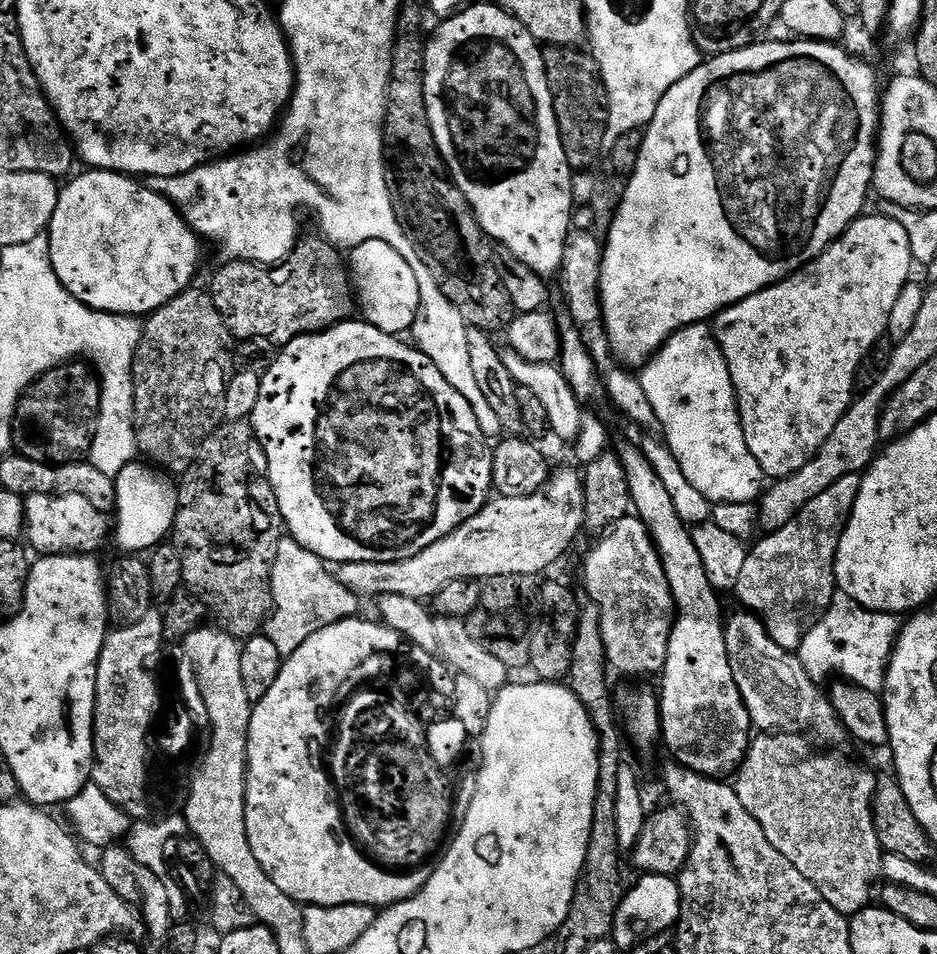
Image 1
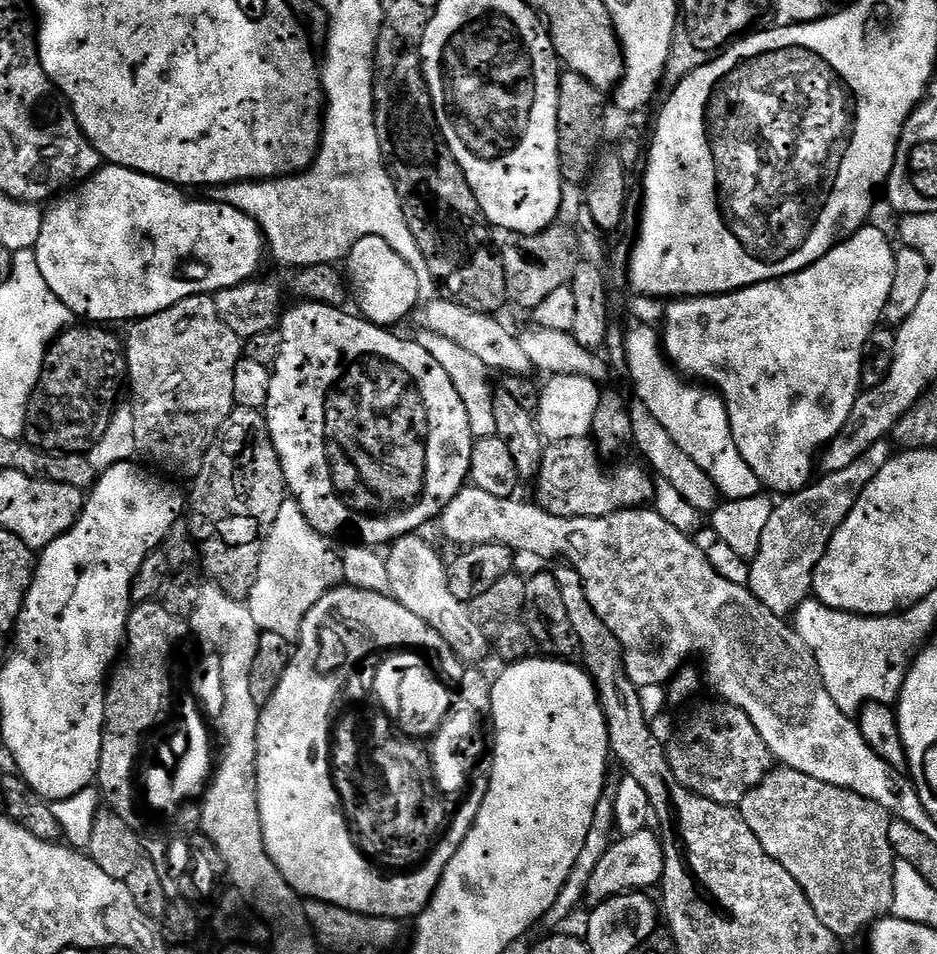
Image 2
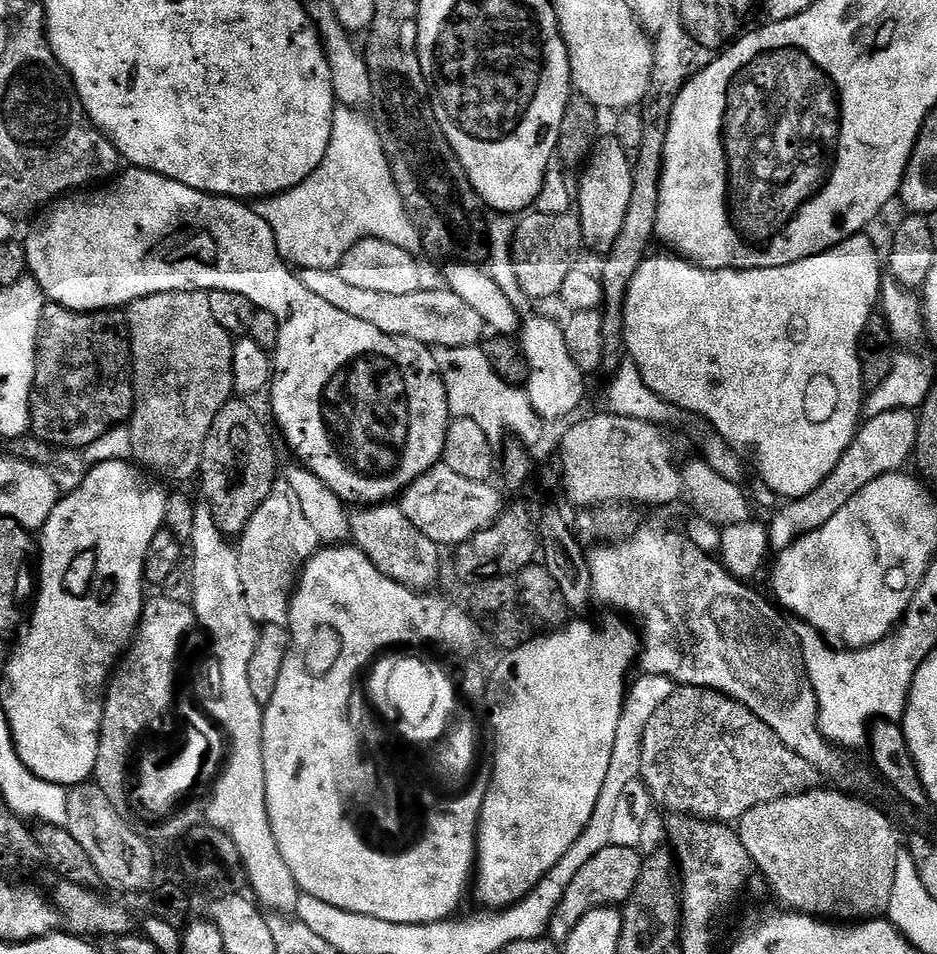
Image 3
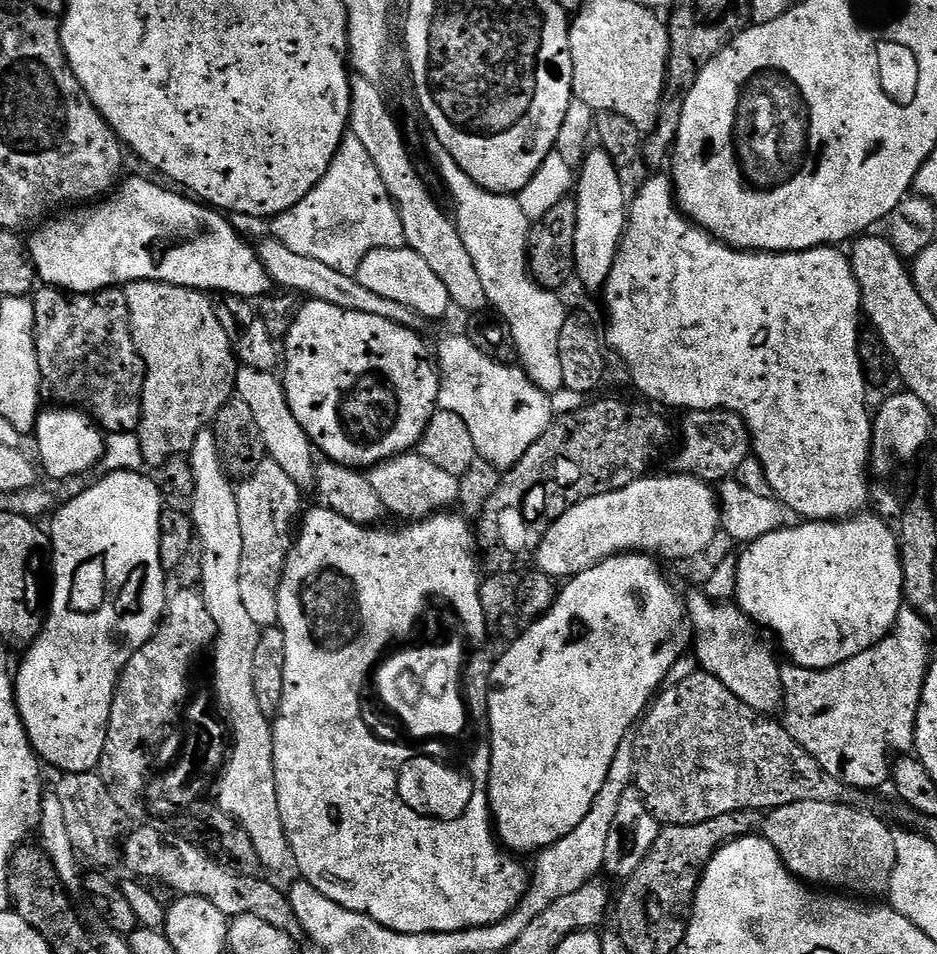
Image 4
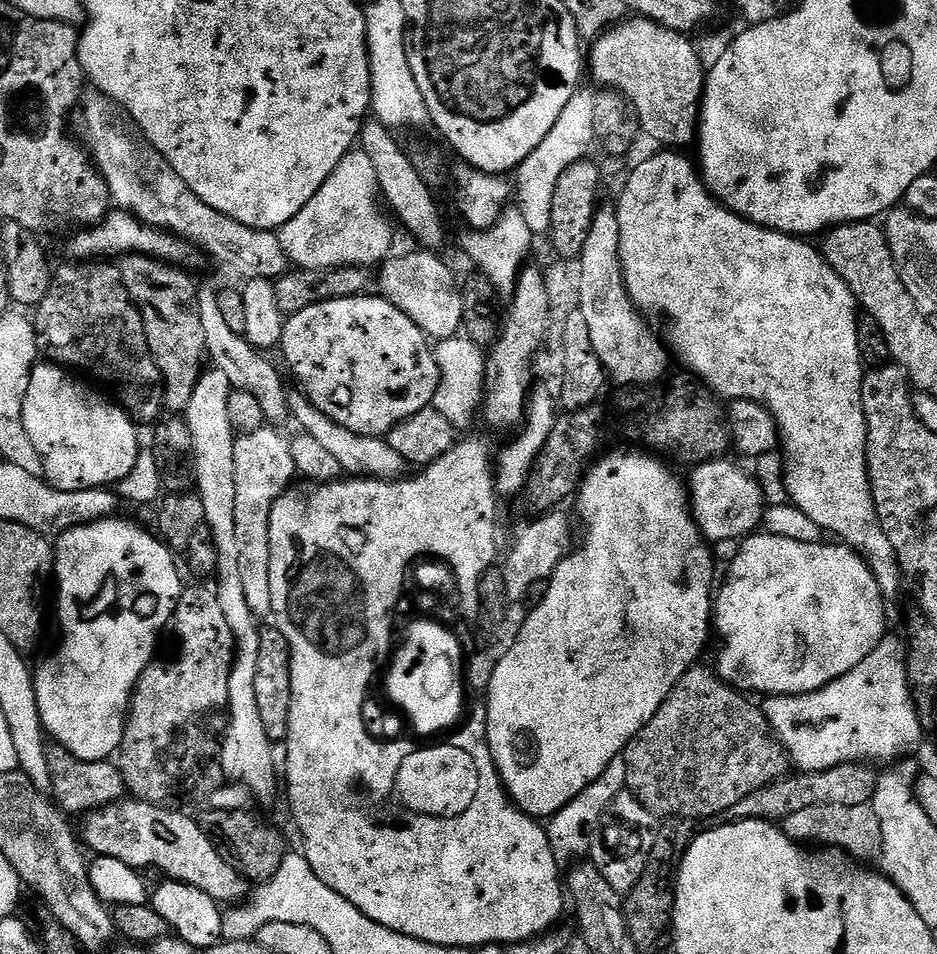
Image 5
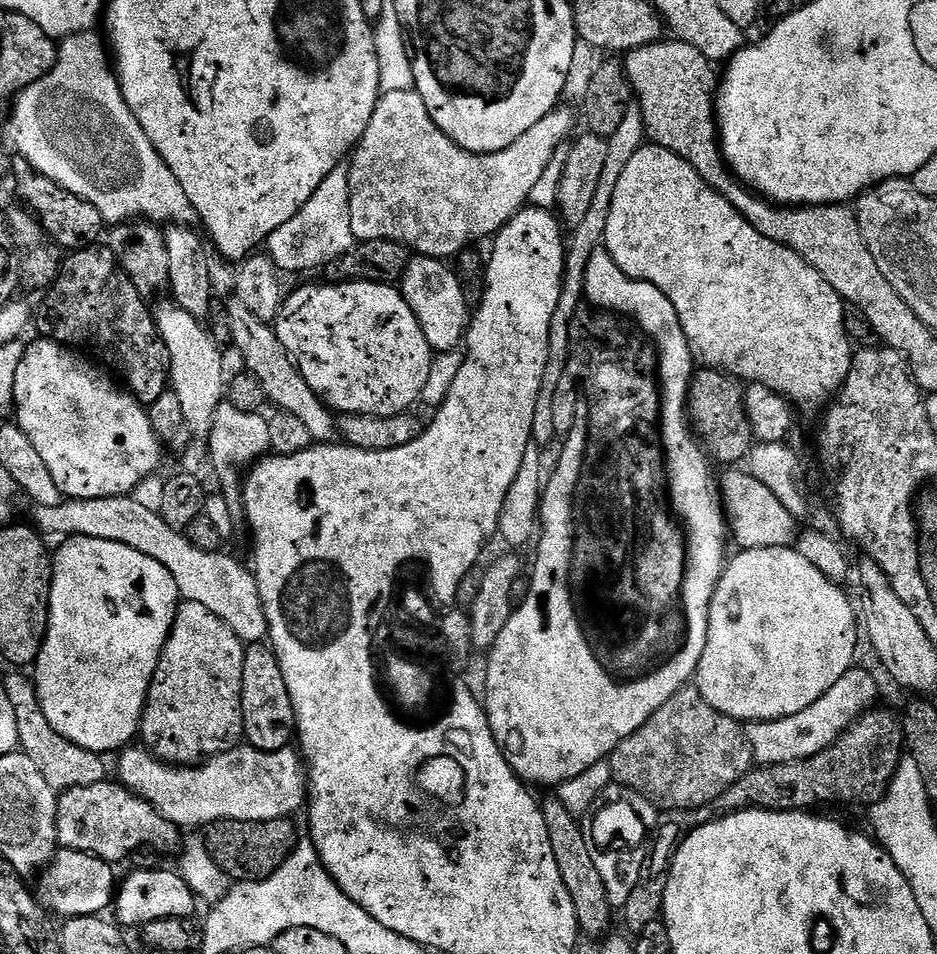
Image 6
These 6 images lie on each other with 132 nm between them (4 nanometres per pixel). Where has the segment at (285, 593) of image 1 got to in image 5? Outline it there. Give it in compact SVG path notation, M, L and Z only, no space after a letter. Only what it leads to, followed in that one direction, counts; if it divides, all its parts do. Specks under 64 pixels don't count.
M265 426L237 435L234 446L234 538L238 546L236 575L240 578L242 594L246 596L252 615L257 618L267 617L272 611L268 585L268 515L272 503L288 491L295 481L292 479L298 476L289 441L283 440L272 428L275 427Z

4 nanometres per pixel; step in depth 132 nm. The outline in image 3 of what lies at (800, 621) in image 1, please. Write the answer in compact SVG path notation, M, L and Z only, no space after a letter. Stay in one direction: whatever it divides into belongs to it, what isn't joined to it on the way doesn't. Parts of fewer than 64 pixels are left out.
M915 411L889 412L887 416L877 416L861 423L854 442L846 450L842 462L834 466L830 478L818 486L809 496L797 500L789 500L775 513L776 517L767 525L769 542L773 549L789 548L795 540L826 526L858 490L870 486L878 478L888 472L899 472L904 463L913 459L916 450L916 435L918 434L918 416Z

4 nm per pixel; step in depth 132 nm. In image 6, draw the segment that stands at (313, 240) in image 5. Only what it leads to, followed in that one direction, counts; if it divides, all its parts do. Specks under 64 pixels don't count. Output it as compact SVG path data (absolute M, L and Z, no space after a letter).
M340 163L314 190L314 194L304 203L302 210L286 222L286 226L278 226L274 234L266 241L267 255L281 273L312 272L323 269L334 258L346 254L358 242L350 224L350 167Z

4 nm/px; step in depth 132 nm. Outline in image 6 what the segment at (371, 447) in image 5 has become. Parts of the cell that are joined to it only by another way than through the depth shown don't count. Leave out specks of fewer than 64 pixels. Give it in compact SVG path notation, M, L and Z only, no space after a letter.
M231 299L228 306L228 324L232 340L240 352L251 375L263 384L265 397L279 407L279 411L298 418L310 432L315 443L331 443L338 434L338 422L333 411L319 396L316 396L309 383L292 361L292 356L282 346L275 329L265 320L257 318L240 300Z

